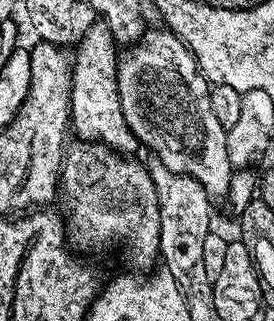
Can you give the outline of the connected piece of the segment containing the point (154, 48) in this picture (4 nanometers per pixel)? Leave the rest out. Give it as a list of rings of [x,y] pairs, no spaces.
[[[161,26],[150,27],[136,44],[126,47],[120,53],[117,85],[123,118],[137,112],[147,98],[173,116],[173,120],[183,128],[183,134],[189,136],[187,142],[197,156],[191,158],[193,162],[187,162],[187,166],[193,170],[189,176],[195,178],[195,182],[199,182],[211,198],[225,198],[235,167],[227,156],[226,129],[211,111],[211,85],[202,74],[192,50],[170,30]]]

